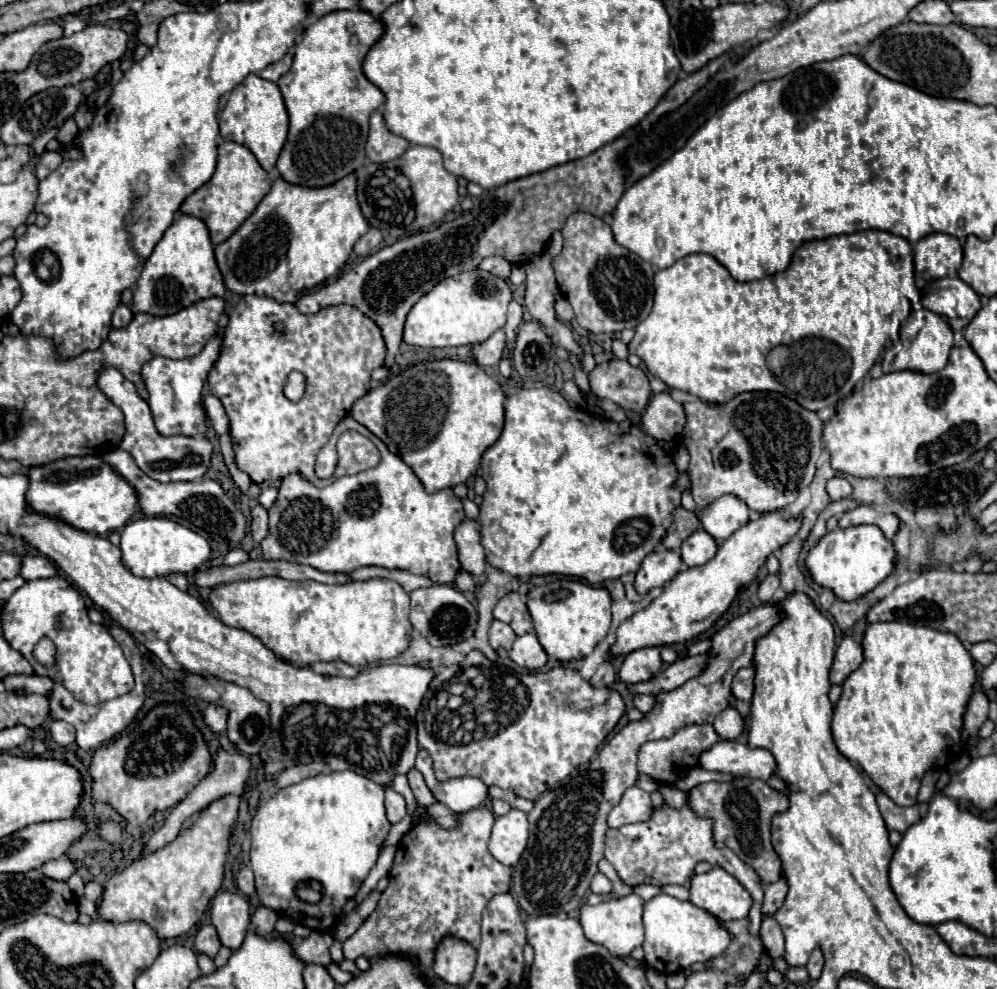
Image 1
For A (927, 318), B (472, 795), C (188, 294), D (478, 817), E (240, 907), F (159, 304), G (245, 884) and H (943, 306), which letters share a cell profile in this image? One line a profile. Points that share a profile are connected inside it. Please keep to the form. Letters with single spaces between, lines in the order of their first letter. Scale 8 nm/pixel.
A
B
C F
D
E
G
H

